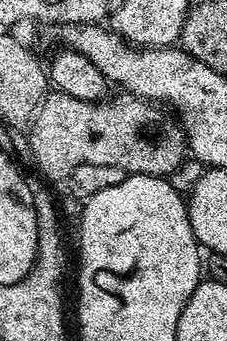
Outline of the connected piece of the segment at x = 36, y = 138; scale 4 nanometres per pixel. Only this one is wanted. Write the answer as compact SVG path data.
M125 92L119 95L119 98L111 100L109 106L106 100L89 102L71 94L47 93L28 126L30 154L34 157L39 172L43 174L43 179L51 178L52 181L61 183L72 172L72 168L80 168L80 164L112 164L116 168L124 168L127 175L151 174L157 178L166 178L173 170L181 168L182 161L188 158L188 147L186 131L176 121L175 115L163 112L145 98L136 98Z

